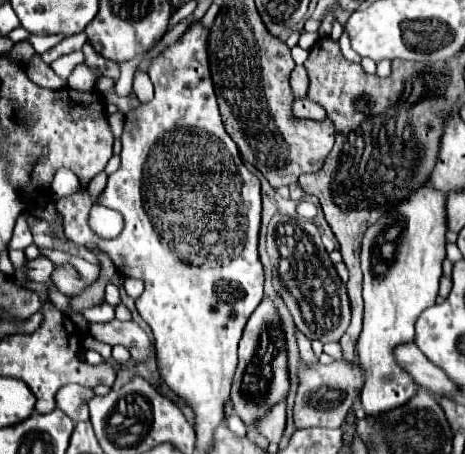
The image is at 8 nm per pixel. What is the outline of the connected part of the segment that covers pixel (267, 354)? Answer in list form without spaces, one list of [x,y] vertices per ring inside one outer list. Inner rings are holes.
[[[265,297],[261,305],[249,317],[243,337],[239,341],[239,365],[231,389],[231,405],[235,413],[247,427],[255,427],[275,405],[287,397],[289,375],[287,375],[287,347],[283,331],[279,327],[279,317]]]

